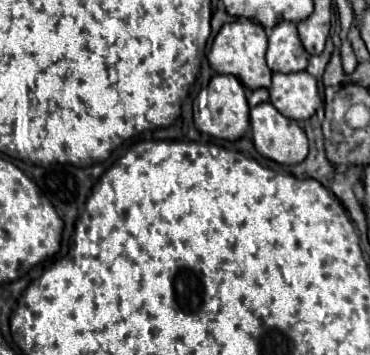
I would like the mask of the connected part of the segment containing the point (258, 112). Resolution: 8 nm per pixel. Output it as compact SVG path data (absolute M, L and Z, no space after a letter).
M271 102L251 108L251 134L261 156L285 166L303 162L309 152L303 128L285 118Z

